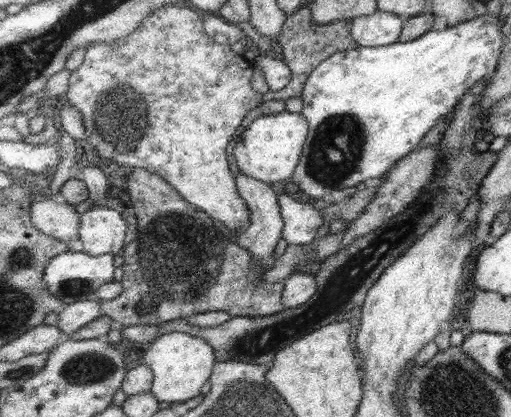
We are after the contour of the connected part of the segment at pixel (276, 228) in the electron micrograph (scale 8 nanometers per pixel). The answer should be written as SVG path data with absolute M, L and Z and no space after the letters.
M239 172L235 178L238 182L239 194L243 196L243 199L247 203L247 206L251 208L252 212L250 225L235 237L236 242L238 242L240 246L248 249L251 256L256 258L258 262L262 262L265 270L269 270L274 266L274 262L276 261L274 248L278 246L283 231L283 218L281 217L278 197L271 185L262 182L262 180L256 180L256 178L246 176L246 174L242 174L242 172Z

